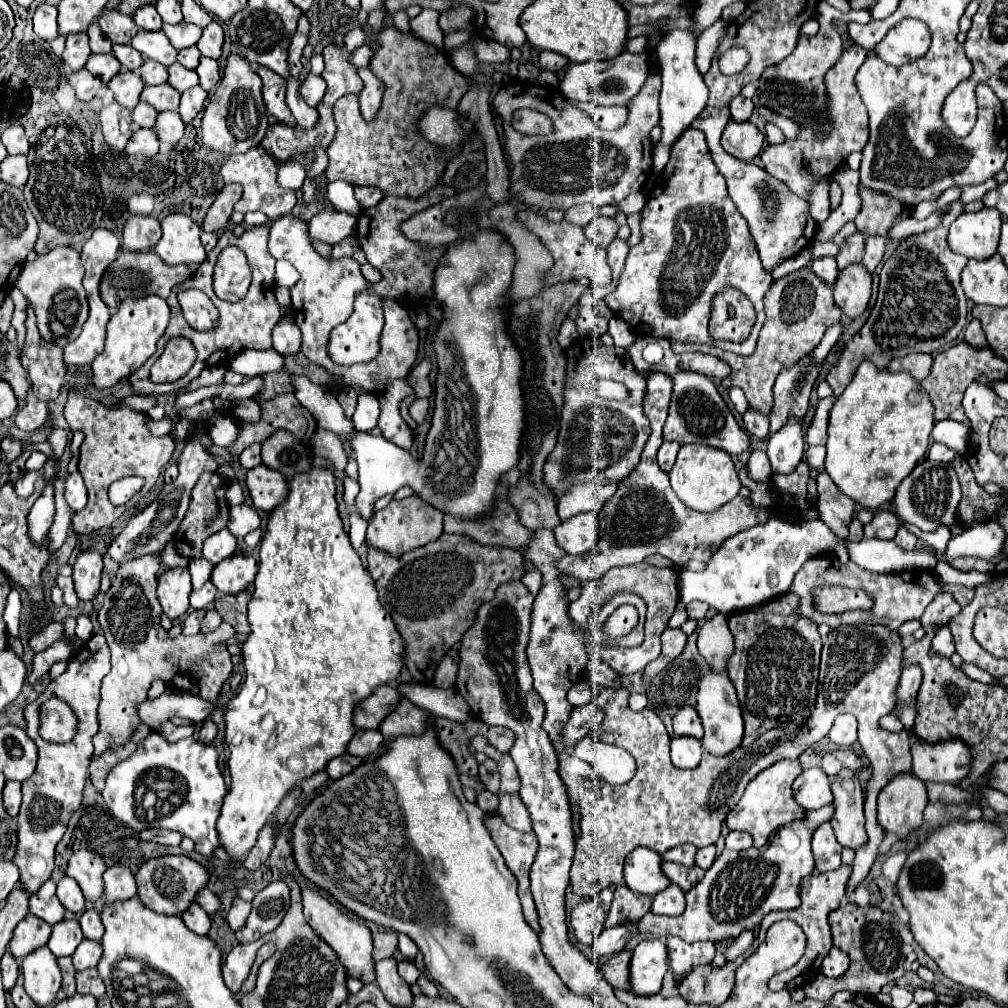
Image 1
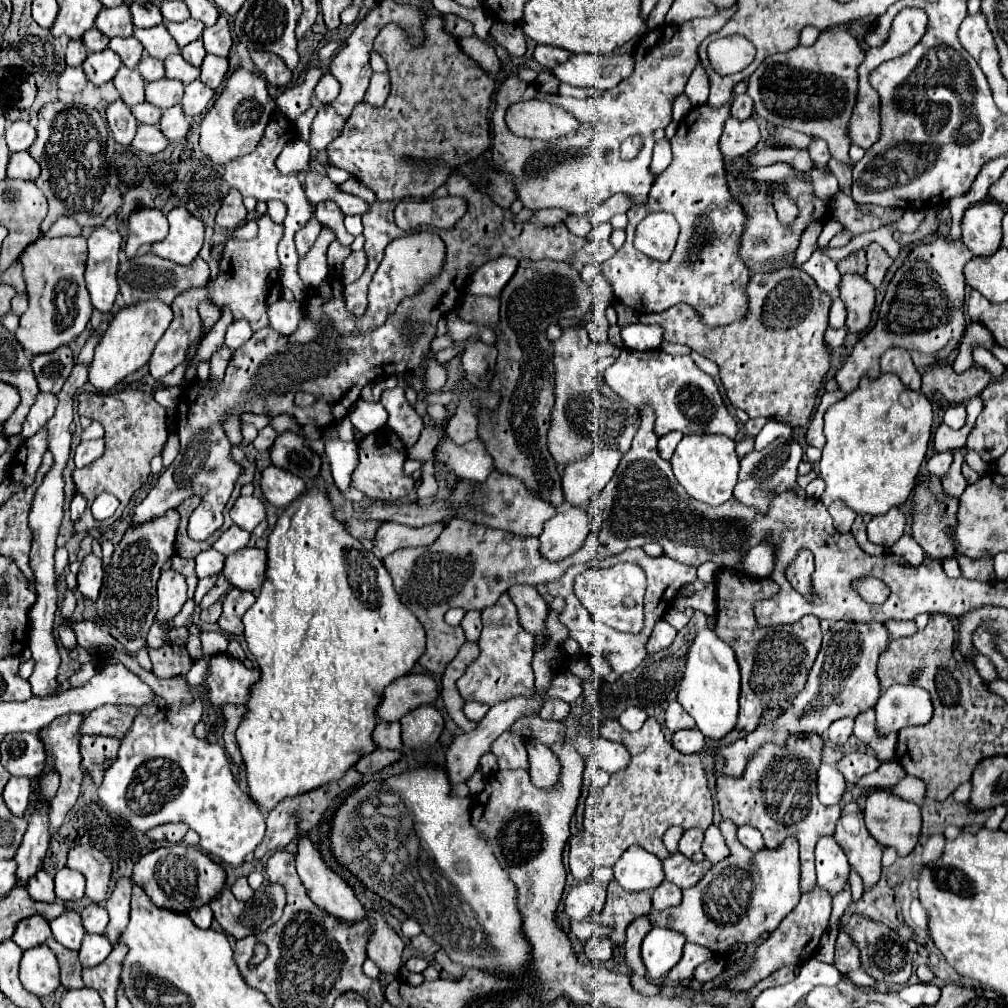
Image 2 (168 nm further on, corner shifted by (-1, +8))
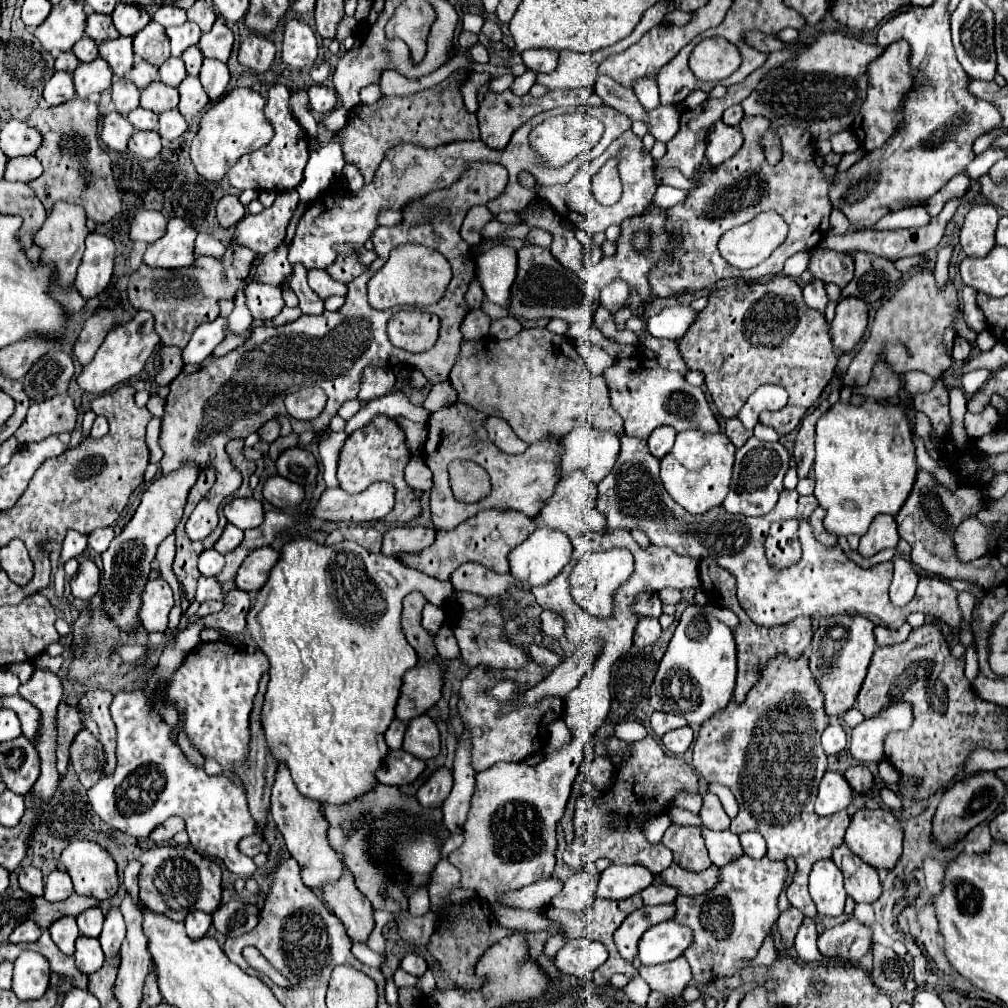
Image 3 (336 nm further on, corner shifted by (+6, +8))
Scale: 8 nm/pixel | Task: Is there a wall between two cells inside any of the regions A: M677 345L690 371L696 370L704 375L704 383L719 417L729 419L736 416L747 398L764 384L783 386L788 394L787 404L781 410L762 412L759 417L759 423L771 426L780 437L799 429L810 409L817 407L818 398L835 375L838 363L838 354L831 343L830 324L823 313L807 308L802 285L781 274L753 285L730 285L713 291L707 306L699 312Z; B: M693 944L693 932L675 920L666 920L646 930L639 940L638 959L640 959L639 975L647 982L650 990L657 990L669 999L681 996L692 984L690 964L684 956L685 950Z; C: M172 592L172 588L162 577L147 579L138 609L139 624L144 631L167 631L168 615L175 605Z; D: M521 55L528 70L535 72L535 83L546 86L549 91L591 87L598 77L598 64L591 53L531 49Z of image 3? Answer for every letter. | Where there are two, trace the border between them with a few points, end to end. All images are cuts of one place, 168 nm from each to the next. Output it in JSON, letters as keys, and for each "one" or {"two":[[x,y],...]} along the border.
{"A":"one","B":{"two":[[683,955],[662,963],[641,965]]},"C":"one","D":{"two":[[559,51],[557,53],[557,63],[551,71],[535,73]]}}

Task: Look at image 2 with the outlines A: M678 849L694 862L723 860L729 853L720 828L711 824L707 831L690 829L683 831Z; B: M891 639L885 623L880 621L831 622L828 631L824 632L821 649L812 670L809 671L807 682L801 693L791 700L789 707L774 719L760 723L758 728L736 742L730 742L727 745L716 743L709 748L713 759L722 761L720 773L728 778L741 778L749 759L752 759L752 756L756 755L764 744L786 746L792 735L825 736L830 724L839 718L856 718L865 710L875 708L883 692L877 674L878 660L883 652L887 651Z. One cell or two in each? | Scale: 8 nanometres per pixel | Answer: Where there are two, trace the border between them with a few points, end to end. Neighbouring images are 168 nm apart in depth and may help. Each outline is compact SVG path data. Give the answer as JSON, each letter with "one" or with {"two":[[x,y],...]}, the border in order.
{"A":{"two":[[704,831],[701,850],[706,860]]},"B":"one"}

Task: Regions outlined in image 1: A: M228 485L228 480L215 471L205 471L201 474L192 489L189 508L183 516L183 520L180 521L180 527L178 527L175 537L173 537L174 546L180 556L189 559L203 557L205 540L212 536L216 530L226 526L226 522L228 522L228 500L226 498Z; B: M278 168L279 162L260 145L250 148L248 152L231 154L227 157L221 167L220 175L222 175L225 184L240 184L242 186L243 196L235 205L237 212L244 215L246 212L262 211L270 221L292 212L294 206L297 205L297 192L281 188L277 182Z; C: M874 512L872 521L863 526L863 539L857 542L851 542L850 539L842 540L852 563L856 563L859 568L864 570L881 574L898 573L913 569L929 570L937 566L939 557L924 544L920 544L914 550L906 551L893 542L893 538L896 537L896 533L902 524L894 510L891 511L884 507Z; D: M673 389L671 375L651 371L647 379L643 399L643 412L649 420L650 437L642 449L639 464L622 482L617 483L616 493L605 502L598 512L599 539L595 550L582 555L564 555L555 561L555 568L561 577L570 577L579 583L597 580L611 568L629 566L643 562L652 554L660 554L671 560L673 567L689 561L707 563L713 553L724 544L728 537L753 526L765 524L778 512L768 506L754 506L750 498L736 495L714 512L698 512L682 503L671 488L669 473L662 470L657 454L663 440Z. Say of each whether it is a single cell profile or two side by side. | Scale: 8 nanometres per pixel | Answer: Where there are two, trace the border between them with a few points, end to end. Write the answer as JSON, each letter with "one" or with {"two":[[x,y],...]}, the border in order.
{"A":"one","B":"one","C":{"two":[[863,538],[878,538],[892,540]]},"D":"one"}

